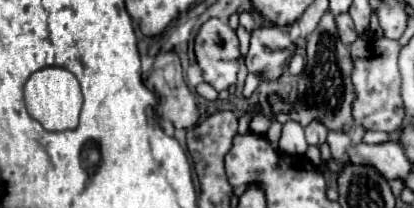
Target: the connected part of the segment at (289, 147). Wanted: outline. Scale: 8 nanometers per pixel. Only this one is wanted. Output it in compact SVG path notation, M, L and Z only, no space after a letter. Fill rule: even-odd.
M287 121L279 139L279 151L287 155L303 155L307 151L307 141L303 127L297 121Z

